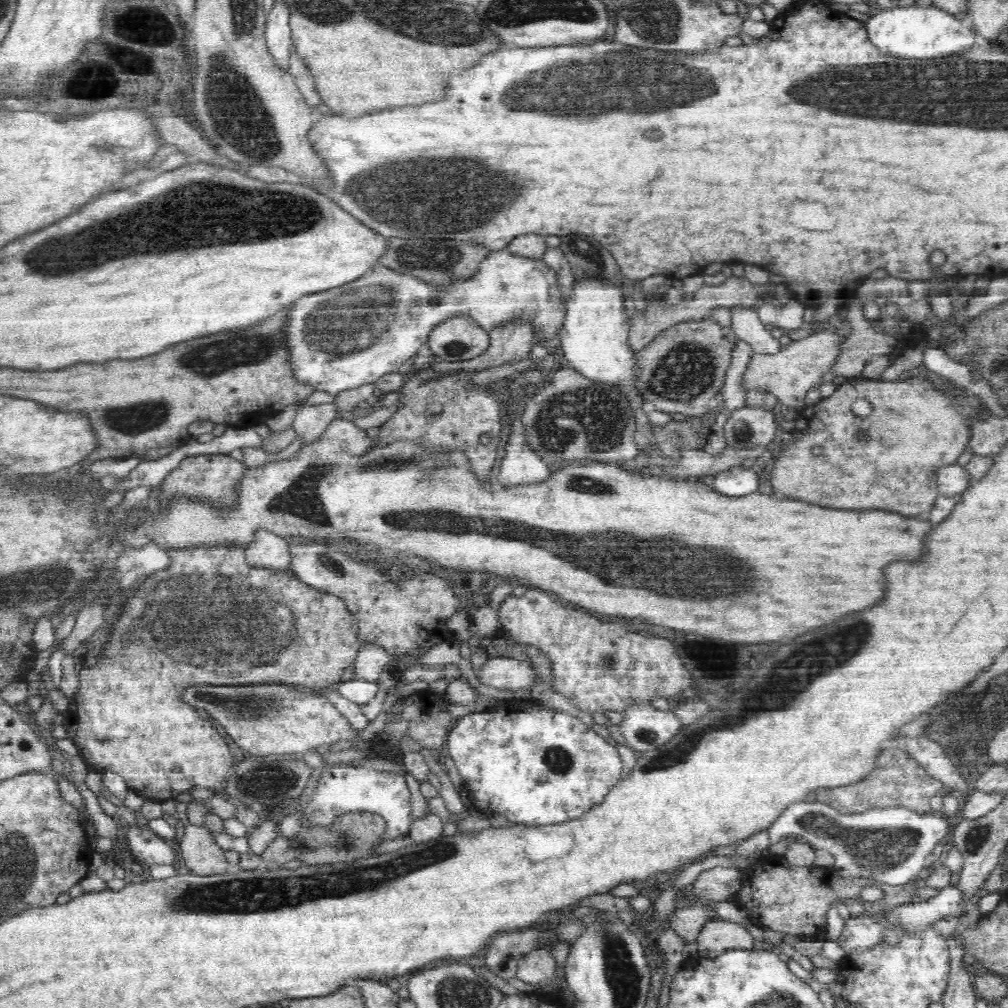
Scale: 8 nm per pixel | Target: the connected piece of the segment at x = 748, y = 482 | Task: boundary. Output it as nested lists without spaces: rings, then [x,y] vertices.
[[[742,465],[729,468],[715,476],[712,488],[726,496],[742,496],[758,491],[759,473]]]

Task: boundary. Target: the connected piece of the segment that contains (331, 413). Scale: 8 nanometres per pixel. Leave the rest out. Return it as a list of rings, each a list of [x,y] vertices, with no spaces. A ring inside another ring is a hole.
[[[332,404],[306,405],[300,408],[293,420],[293,429],[296,436],[308,444],[316,440],[326,430],[333,419],[336,419],[338,408]]]

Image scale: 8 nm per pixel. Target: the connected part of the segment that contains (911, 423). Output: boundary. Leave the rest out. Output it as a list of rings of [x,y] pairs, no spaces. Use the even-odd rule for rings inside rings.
[[[923,364],[916,368],[914,372],[909,372],[903,378],[897,381],[880,381],[878,379],[865,379],[861,376],[851,377],[841,385],[837,385],[834,393],[830,398],[823,399],[818,404],[808,405],[802,408],[794,421],[795,427],[792,429],[792,444],[779,444],[777,442],[774,446],[776,457],[769,465],[769,478],[772,484],[772,489],[778,494],[788,494],[788,498],[796,498],[808,504],[814,504],[824,508],[838,508],[838,510],[860,510],[860,511],[886,511],[894,512],[896,515],[908,516],[910,519],[927,520],[928,513],[934,506],[935,500],[932,498],[922,498],[922,500],[904,500],[904,494],[908,494],[908,484],[916,480],[926,480],[928,476],[932,476],[939,468],[956,463],[958,457],[966,452],[966,448],[970,448],[970,436],[972,435],[972,428],[974,423],[984,422],[985,419],[992,418],[994,412],[986,407],[986,400],[982,400],[982,396],[974,396],[974,392],[970,392],[970,388],[962,388],[962,384],[958,384],[958,380],[938,380],[935,373],[924,368]],[[864,399],[870,402],[872,412],[864,418],[855,416],[851,411],[851,406],[857,400]],[[859,430],[866,430],[866,440],[859,439]]]

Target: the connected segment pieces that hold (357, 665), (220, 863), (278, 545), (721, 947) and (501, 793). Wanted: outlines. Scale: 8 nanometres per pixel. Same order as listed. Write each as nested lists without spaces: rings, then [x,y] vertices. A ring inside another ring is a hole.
[[[378,645],[360,646],[353,662],[353,674],[357,679],[366,680],[377,685],[380,674],[390,664],[390,655]]]
[[[183,822],[178,842],[190,872],[200,876],[226,872],[229,862],[210,829]]]
[[[260,532],[245,550],[247,563],[252,568],[291,570],[292,554],[288,541],[271,532]]]
[[[710,920],[702,927],[696,942],[698,954],[707,959],[716,958],[724,951],[750,950],[754,946],[754,938],[745,920],[740,924],[732,924],[727,920]]]
[[[545,706],[540,712],[515,711],[502,715],[482,711],[459,717],[444,748],[462,776],[472,807],[488,815],[504,814],[510,823],[542,826],[574,820],[600,804],[606,793],[622,780],[622,760],[612,740],[604,740],[577,717]]]

